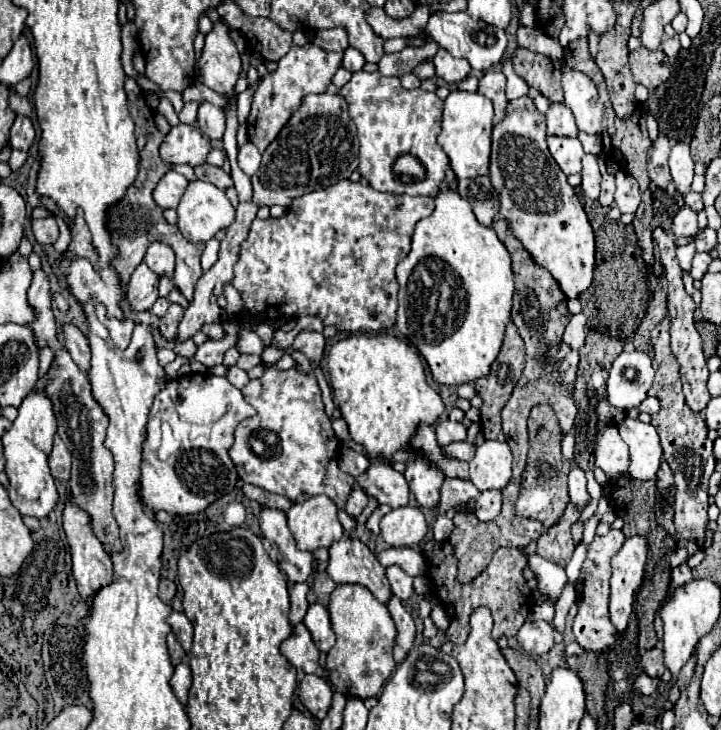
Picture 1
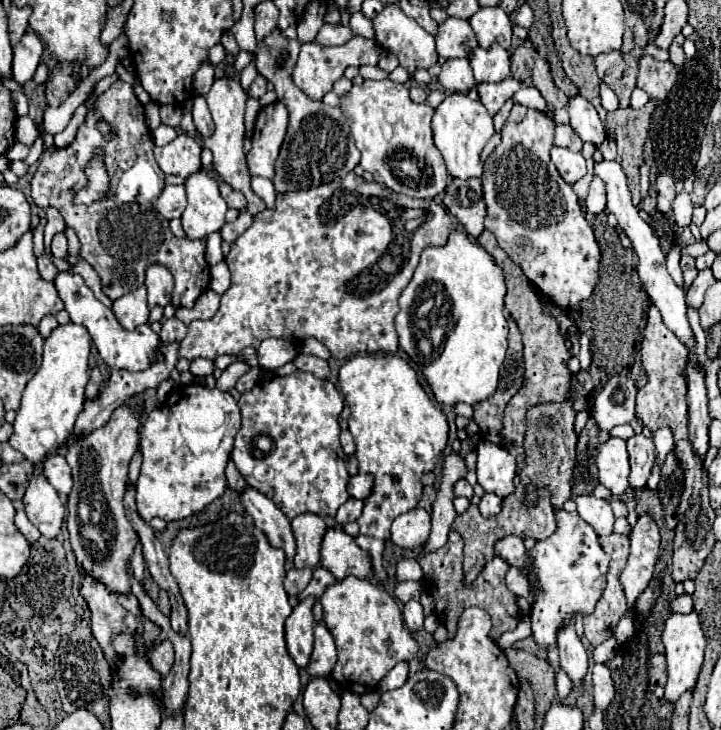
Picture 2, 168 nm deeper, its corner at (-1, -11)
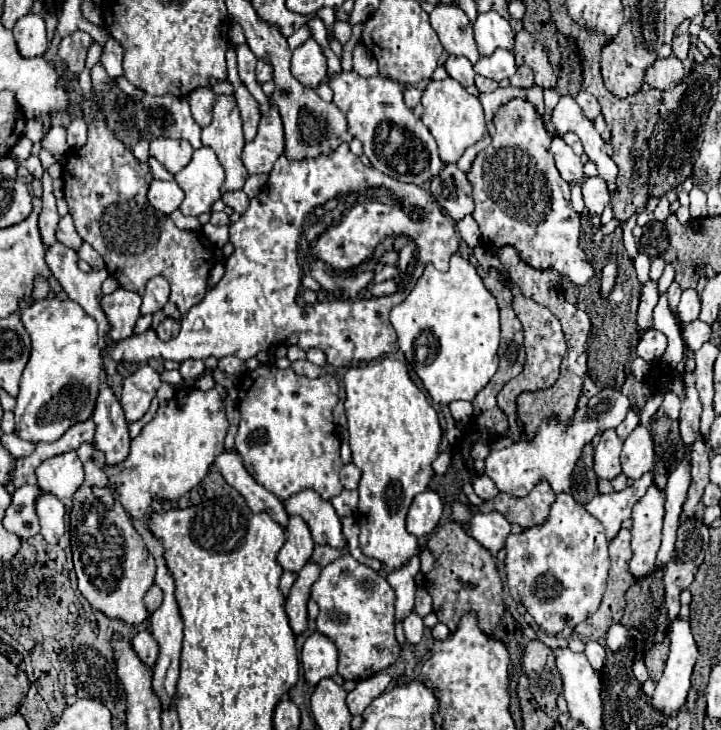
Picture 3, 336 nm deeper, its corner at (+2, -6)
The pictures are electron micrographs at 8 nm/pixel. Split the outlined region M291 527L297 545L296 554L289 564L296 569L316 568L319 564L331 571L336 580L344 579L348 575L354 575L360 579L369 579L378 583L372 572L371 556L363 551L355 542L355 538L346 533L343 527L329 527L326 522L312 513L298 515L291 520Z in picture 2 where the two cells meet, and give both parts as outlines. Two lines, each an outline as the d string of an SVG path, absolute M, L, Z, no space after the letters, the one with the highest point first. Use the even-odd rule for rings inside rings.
M304 513L291 520L297 545L296 554L289 564L296 569L316 568L320 563L322 537L327 524L319 515Z
M327 526L322 537L319 564L328 568L336 576L336 580L354 575L378 583L372 572L370 554L363 551L343 527Z

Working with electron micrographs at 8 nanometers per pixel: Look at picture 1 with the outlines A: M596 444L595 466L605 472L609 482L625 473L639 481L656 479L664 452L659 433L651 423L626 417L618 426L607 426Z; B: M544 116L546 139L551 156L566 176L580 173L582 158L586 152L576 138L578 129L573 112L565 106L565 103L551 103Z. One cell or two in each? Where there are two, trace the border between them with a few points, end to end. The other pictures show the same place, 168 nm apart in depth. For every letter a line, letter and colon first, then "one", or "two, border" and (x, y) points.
A: two, border (618, 426), (618, 434), (626, 443), (629, 455), (628, 472)
B: two, border (546, 135), (561, 135), (575, 137)

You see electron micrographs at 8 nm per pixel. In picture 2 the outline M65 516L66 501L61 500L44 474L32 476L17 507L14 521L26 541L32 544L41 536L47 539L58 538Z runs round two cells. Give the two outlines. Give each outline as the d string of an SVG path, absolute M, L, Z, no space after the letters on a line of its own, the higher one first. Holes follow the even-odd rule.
M43 473L30 478L20 505L24 506L28 519L40 530L41 536L58 538L67 516L66 501L61 500Z
M22 505L17 507L14 524L29 544L35 543L40 539L40 530L30 522Z

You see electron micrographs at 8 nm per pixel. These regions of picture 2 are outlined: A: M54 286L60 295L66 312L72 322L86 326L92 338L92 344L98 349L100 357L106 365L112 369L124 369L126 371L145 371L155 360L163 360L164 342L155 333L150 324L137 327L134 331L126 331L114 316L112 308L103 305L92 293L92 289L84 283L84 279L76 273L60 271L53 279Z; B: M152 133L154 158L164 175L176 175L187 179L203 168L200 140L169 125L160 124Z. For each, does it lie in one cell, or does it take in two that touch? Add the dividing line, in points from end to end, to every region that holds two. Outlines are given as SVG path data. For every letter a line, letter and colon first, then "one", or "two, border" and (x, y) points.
A: one
B: two, border (179, 131), (166, 144), (155, 146)

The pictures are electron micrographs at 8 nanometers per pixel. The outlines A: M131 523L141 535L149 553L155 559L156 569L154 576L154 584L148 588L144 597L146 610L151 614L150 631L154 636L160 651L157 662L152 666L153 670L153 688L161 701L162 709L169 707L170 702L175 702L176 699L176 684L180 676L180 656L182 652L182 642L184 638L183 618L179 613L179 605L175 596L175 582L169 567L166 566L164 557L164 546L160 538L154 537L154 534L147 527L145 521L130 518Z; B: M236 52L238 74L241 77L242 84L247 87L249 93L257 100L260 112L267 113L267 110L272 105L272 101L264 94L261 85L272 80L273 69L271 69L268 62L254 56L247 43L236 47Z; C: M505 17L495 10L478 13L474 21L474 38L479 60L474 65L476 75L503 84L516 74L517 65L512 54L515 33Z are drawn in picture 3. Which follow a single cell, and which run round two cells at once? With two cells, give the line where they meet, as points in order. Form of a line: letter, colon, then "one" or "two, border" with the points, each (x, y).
A: two, border (154, 584), (162, 591), (163, 597), (158, 607), (150, 613)
B: two, border (258, 59), (255, 65), (255, 78), (260, 85)
C: two, border (511, 51), (501, 47), (487, 55), (480, 56)

